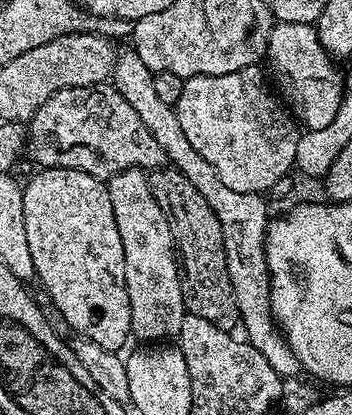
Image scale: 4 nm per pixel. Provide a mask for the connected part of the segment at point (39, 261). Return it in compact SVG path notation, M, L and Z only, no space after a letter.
M42 168L31 178L25 181L22 197L24 198L24 230L28 230L28 250L32 253L32 266L37 283L51 295L56 309L64 314L66 326L71 333L94 340L96 346L104 346L104 350L118 352L131 339L130 331L130 303L126 289L126 275L124 274L124 242L120 242L120 230L116 230L116 214L112 214L112 198L108 194L106 184L97 180L92 174L84 174L80 170L67 168Z

